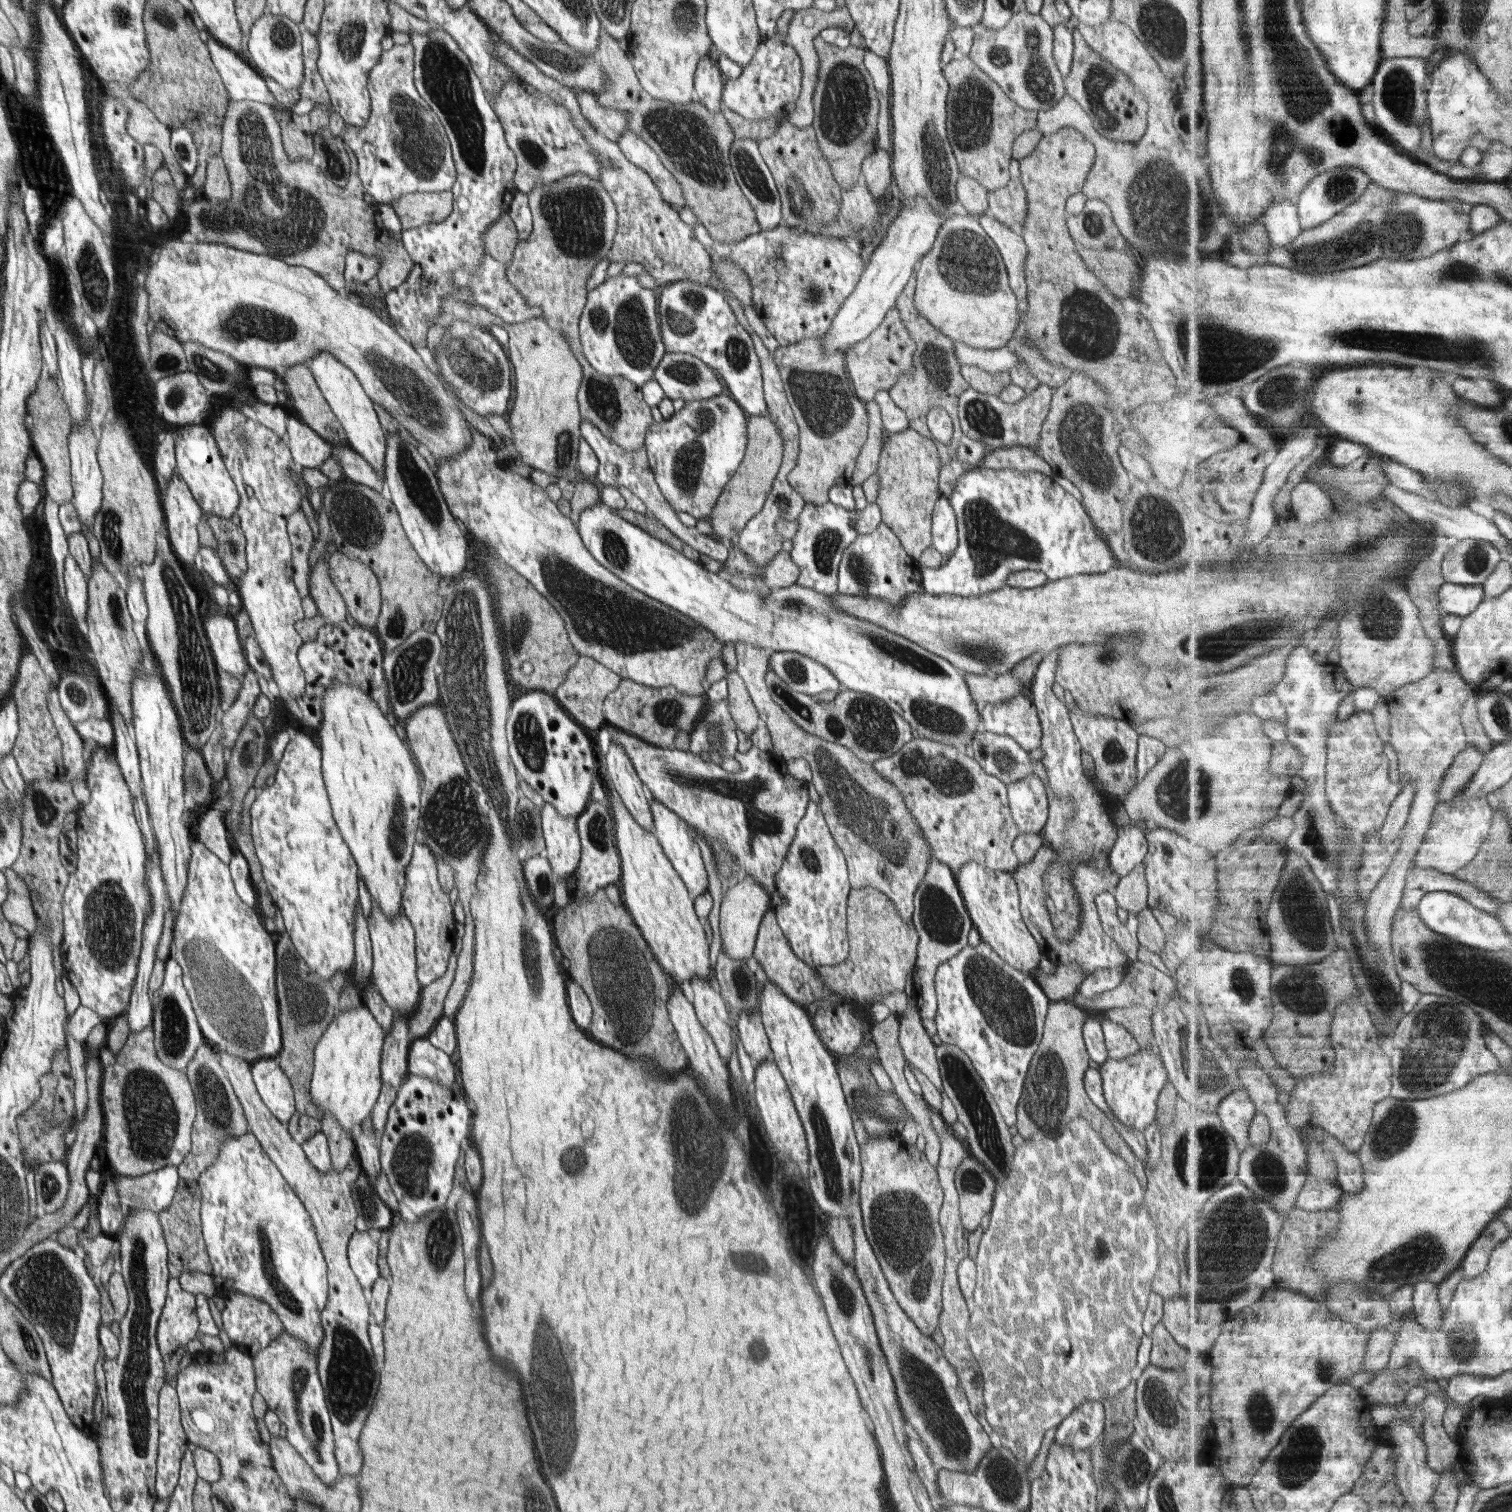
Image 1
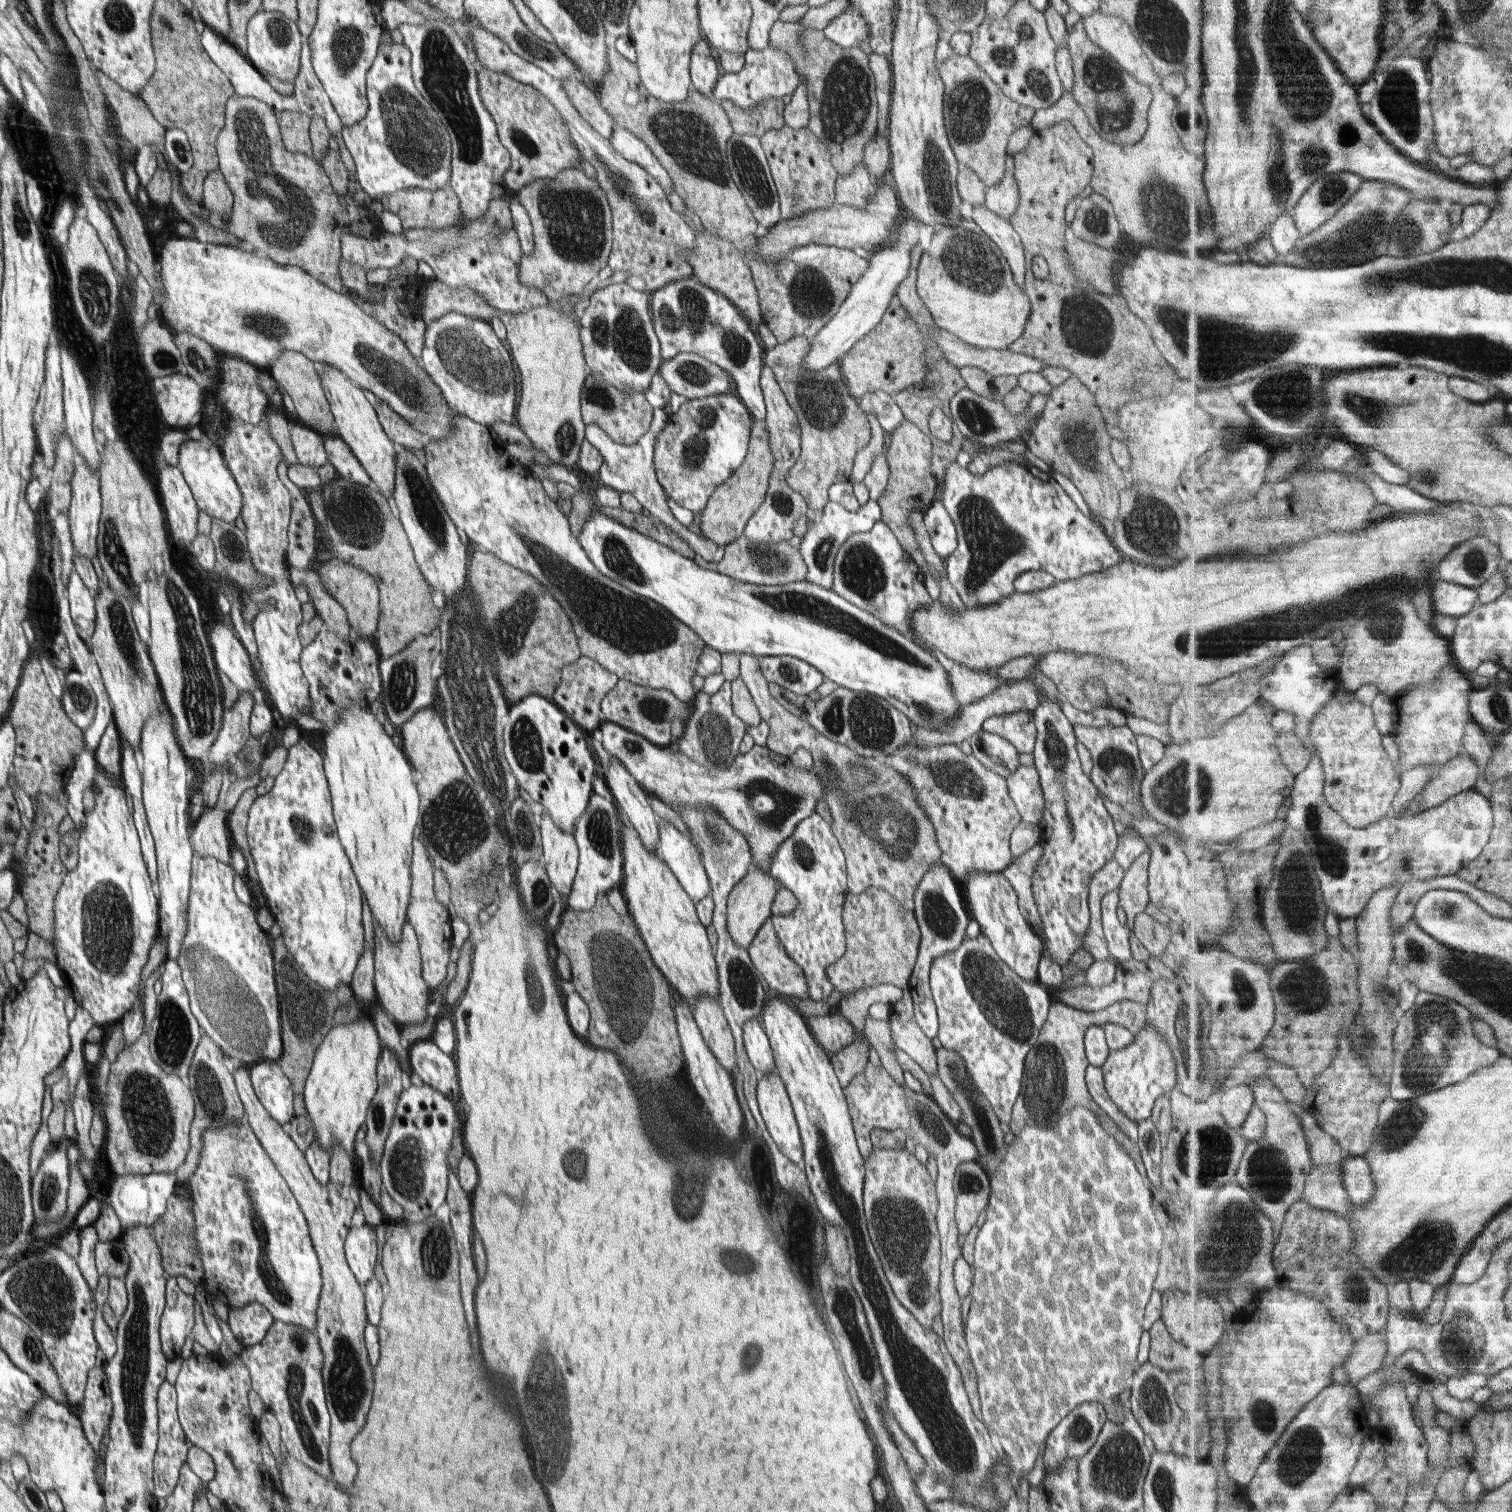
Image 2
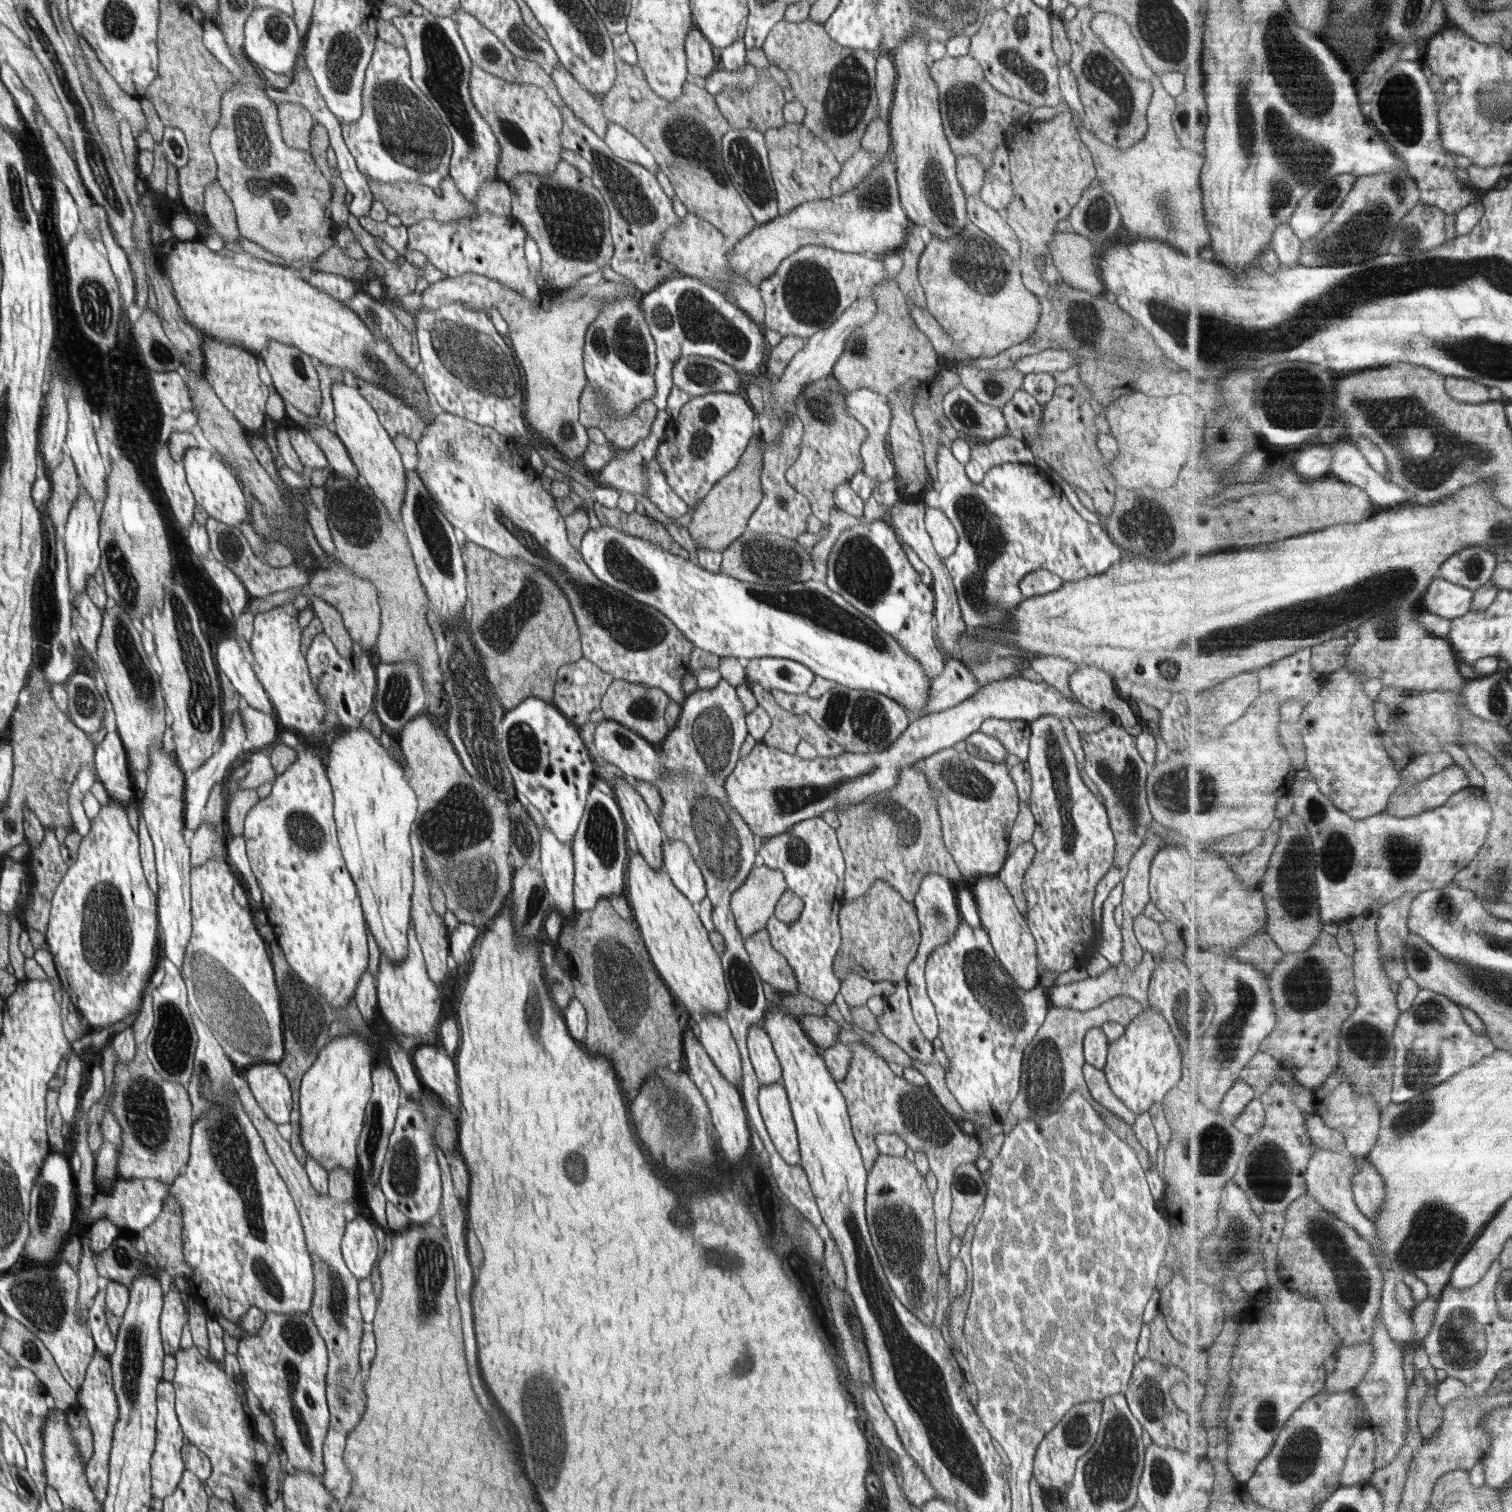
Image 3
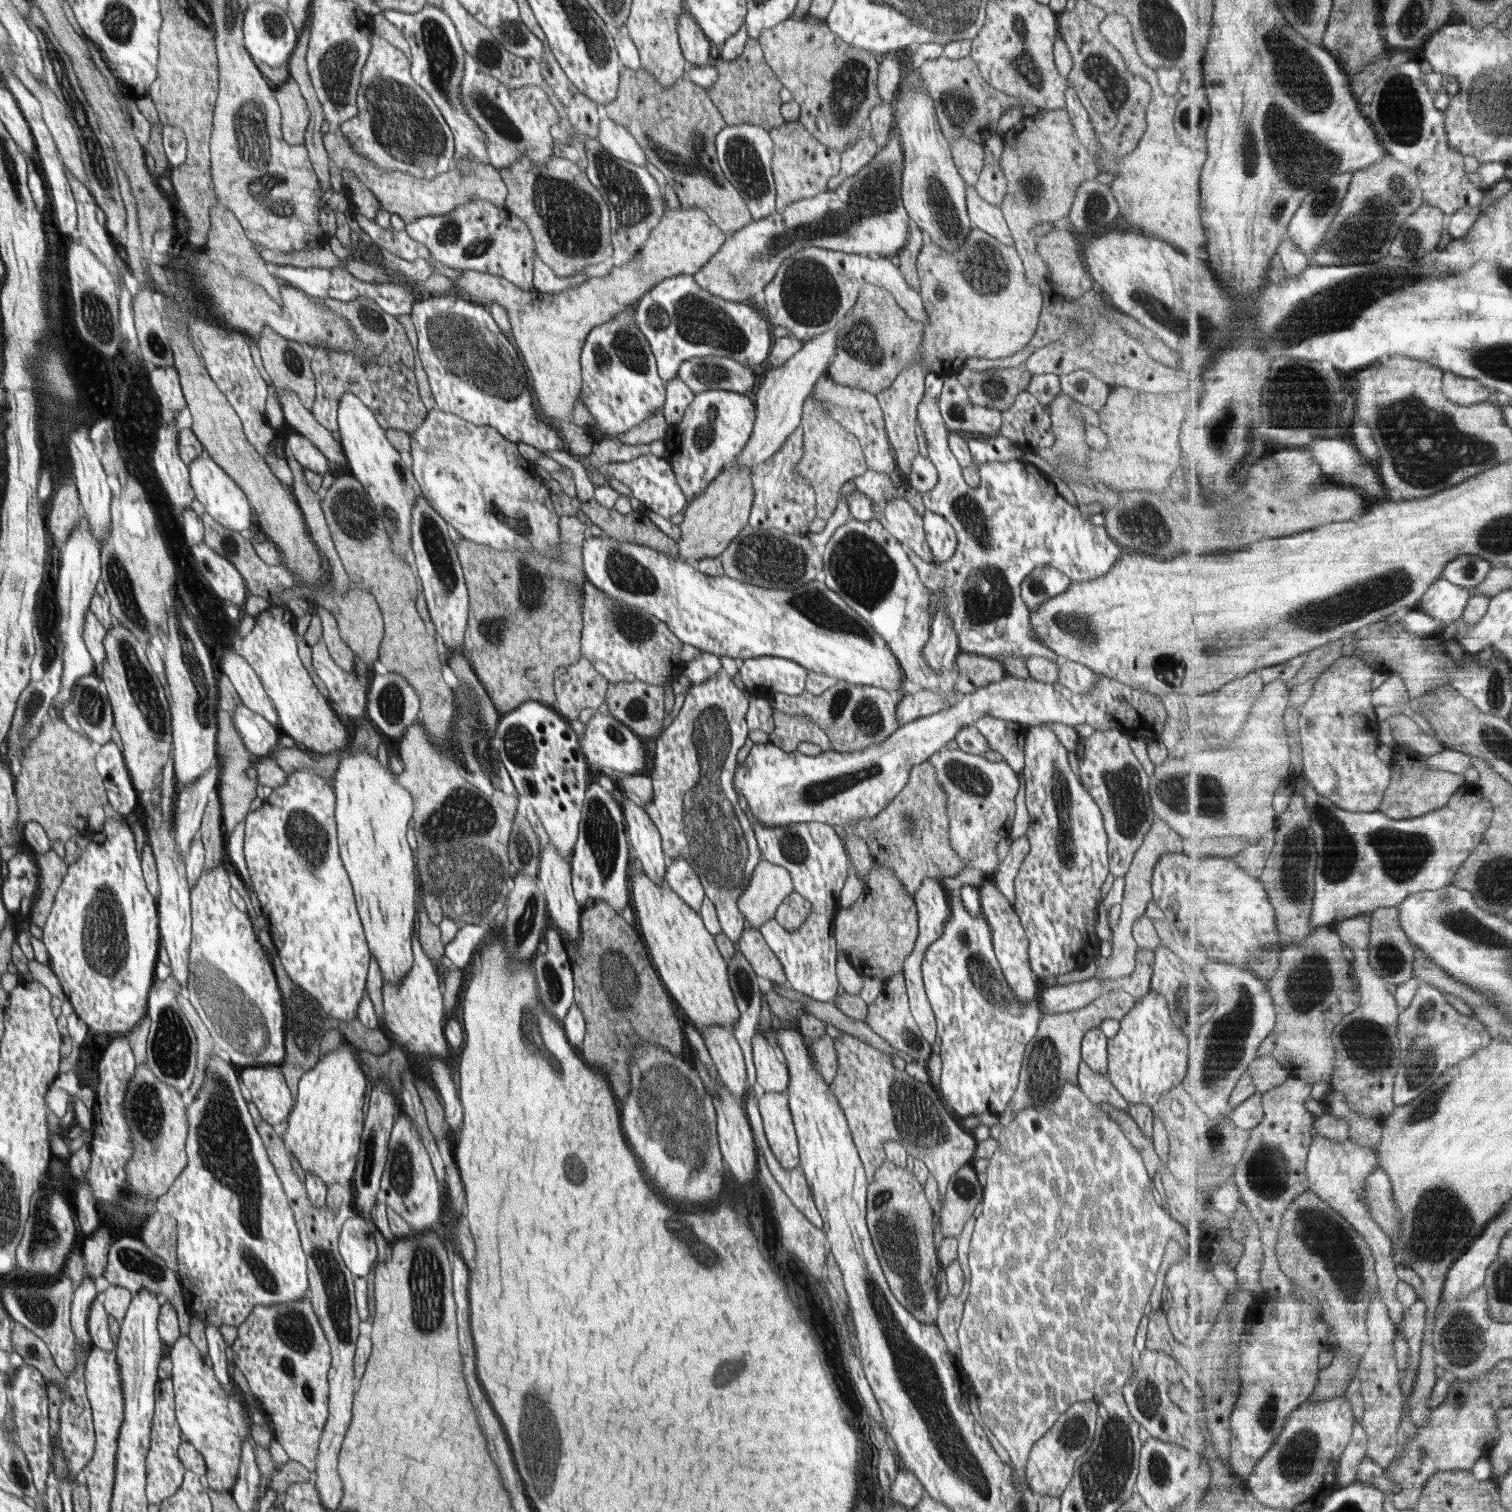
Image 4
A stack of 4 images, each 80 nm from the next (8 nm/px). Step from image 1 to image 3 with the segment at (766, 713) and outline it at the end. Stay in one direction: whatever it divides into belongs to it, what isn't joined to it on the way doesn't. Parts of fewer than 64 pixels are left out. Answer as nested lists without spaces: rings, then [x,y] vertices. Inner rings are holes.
[[[754,681],[747,682],[748,687],[753,692],[757,704],[763,707],[763,709],[770,716],[772,726],[763,738],[763,743],[766,746],[778,748],[787,753],[794,754],[797,752],[797,746],[802,741],[807,741],[812,747],[816,749],[817,756],[820,758],[832,758],[839,754],[844,754],[847,750],[840,746],[835,740],[832,740],[824,729],[818,727],[814,719],[809,714],[794,714],[783,709],[773,697],[771,691],[766,690],[762,685],[755,683]],[[915,766],[906,767],[899,772],[897,783],[887,791],[872,795],[869,799],[850,805],[837,812],[840,826],[835,830],[839,847],[845,858],[845,883],[842,904],[862,896],[879,878],[885,880],[906,902],[913,902],[921,880],[926,875],[941,874],[952,881],[961,878],[957,864],[942,840],[942,823],[937,811],[926,777]]]

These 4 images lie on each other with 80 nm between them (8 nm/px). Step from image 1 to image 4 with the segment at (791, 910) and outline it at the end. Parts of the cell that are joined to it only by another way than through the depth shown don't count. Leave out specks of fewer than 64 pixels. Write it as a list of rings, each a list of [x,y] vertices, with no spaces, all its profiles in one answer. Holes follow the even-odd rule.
[[[740,796],[739,805],[747,814],[764,860],[783,866],[790,873],[794,891],[800,893],[811,904],[808,920],[796,932],[786,932],[775,919],[764,924],[760,930],[767,946],[782,963],[787,986],[806,997],[820,1002],[835,998],[839,980],[837,977],[838,956],[835,938],[836,913],[841,906],[839,898],[849,871],[849,860],[843,840],[834,827],[823,822],[790,823],[786,826],[764,826],[747,808],[745,798]]]

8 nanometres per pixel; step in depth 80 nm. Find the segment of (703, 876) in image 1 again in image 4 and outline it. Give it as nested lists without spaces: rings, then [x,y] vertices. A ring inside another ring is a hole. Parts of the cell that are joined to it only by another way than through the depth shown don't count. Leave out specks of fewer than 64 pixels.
[[[682,855],[668,860],[665,874],[666,884],[688,906],[691,906],[698,914],[705,896],[705,888],[702,886],[699,874]]]

